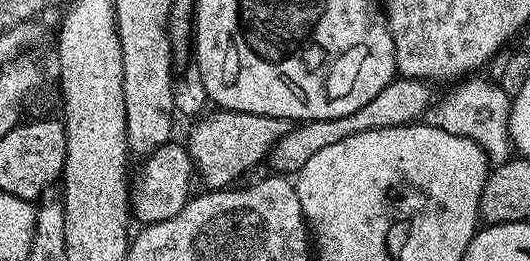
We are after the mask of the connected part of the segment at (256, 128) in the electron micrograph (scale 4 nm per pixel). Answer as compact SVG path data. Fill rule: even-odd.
M212 110L197 119L192 133L186 139L188 156L192 160L195 175L208 190L224 190L235 185L243 172L248 172L260 159L271 153L272 147L290 130L287 120L270 118L262 114Z

